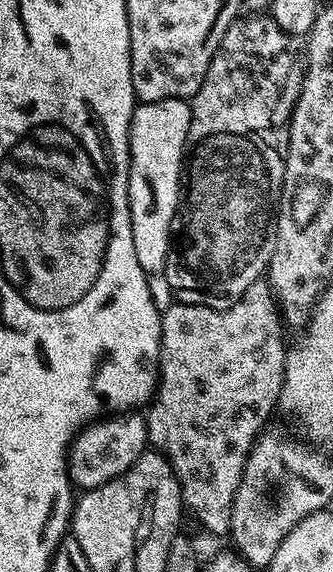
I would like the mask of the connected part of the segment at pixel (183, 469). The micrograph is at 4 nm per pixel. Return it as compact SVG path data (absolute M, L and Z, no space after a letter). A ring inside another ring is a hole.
M267 280L250 284L250 288L242 292L240 299L225 310L209 310L207 306L173 301L172 305L160 315L160 382L156 385L156 393L152 401L146 407L148 441L151 449L159 450L172 466L173 472L176 473L176 479L180 485L180 497L184 499L184 510L192 513L196 517L197 524L212 534L227 535L229 533L232 501L238 492L244 465L248 462L248 453L252 451L253 444L269 425L268 417L271 416L272 409L274 411L277 409L284 383L284 359L286 357L284 330L286 331L286 326L282 321L282 311L276 305L276 294Z

